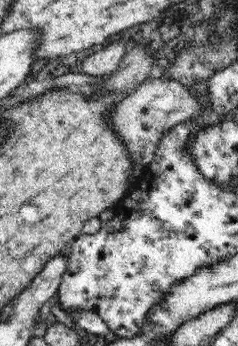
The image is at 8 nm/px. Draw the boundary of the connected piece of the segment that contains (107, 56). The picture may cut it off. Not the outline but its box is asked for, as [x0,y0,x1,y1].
[82,38,131,76]

